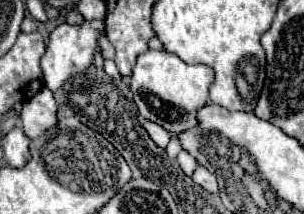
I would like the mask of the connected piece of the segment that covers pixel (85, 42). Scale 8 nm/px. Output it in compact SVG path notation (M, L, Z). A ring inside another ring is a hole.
M84 21L82 27L72 27L68 23L62 23L50 33L50 41L40 63L44 73L44 85L50 91L58 91L72 73L84 73L92 65L94 61L92 55L98 49L98 43L96 43L98 35L104 35L104 21Z

